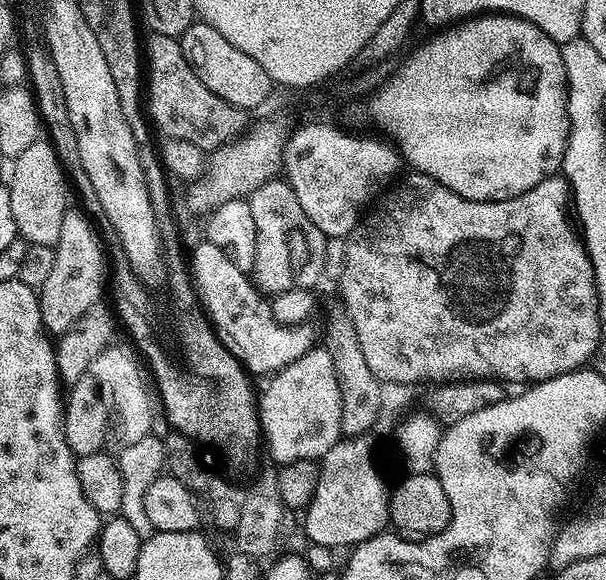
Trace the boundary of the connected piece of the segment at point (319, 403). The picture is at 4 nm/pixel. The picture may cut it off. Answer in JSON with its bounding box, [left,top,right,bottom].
[257,348,341,464]

